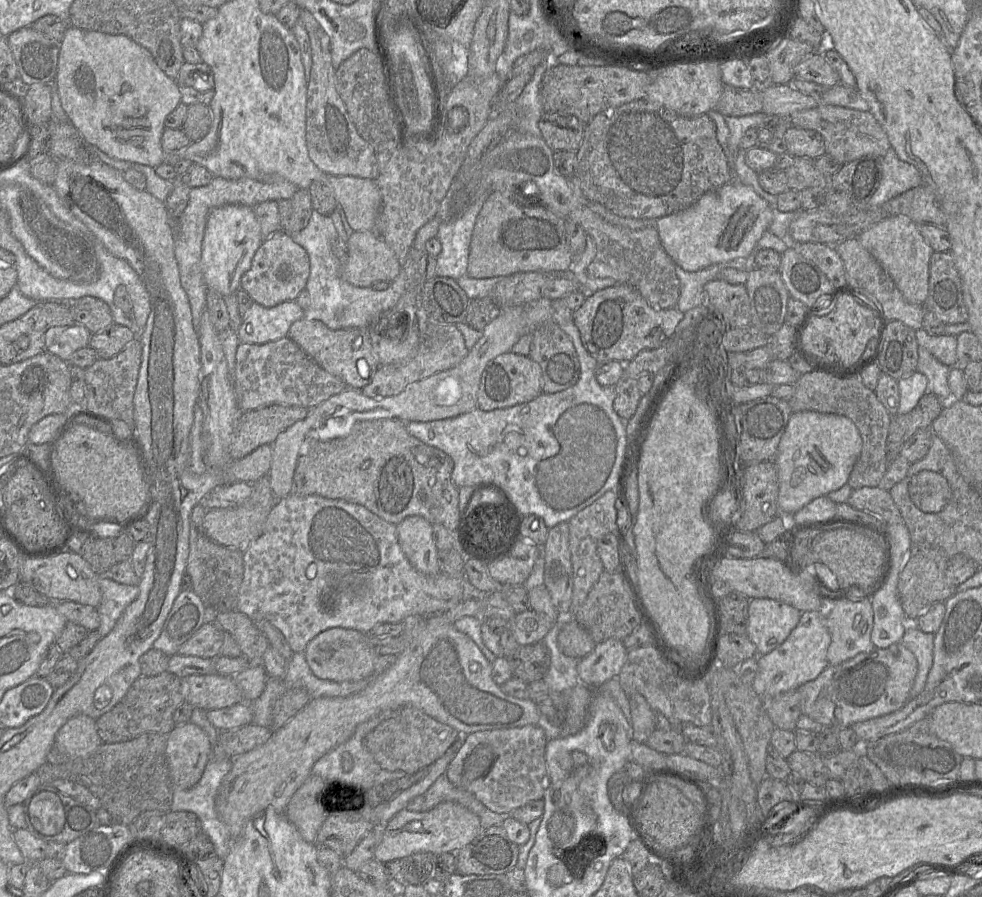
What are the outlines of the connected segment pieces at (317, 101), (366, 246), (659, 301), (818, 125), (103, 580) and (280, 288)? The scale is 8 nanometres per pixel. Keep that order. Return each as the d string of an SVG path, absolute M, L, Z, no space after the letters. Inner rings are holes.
M300 9L299 19L310 40L312 58L306 103L306 144L309 158L327 174L375 180L379 175L376 153L359 135L335 87L329 38L309 11Z
M354 231L346 247L342 277L352 285L372 287L377 281L391 282L402 269L393 250L374 231Z
M575 205L568 216L569 219L564 220L580 224L596 243L596 257L589 266L591 276L613 278L619 284L632 286L653 307L676 307L680 296L676 264L664 250L655 227L632 230L615 226L592 212L588 206Z
M818 105L794 112L790 116L793 126L818 132L824 140L825 153L841 165L863 156L884 157L891 147L886 132L869 111L862 112L834 105Z
M99 575L99 586L101 601L97 611L100 625L97 631L103 638L113 629L126 607L137 598L139 587L121 584L102 575Z
M279 230L262 241L250 269L241 277L240 289L247 292L254 302L273 307L286 301L294 301L305 290L309 273L310 263L306 251L287 233Z

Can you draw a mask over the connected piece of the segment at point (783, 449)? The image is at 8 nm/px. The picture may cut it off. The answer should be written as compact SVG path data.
M816 411L793 412L773 459L778 475L779 514L793 515L813 499L848 484L861 449L861 435L849 418Z

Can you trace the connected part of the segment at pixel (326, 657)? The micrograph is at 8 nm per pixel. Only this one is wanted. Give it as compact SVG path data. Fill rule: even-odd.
M330 628L314 637L304 654L313 674L323 680L349 682L369 679L378 654L369 641L370 634L346 628Z

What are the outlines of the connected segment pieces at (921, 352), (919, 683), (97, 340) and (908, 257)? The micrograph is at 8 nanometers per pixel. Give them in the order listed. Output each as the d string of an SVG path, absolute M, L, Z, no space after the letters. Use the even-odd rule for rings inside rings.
M918 346L917 372L927 378L926 394L934 394L943 403L953 400L949 388L950 367L938 361L926 348Z
M907 620L907 630L901 643L917 659L917 675L910 691L910 698L914 698L923 691L929 671L933 665L934 634L920 630L917 620Z
M112 324L106 330L92 334L89 347L96 351L99 358L109 359L136 337L128 327Z
M903 215L885 216L857 237L891 277L903 298L908 303L924 305L928 297L929 265L933 250L920 233L918 225Z

